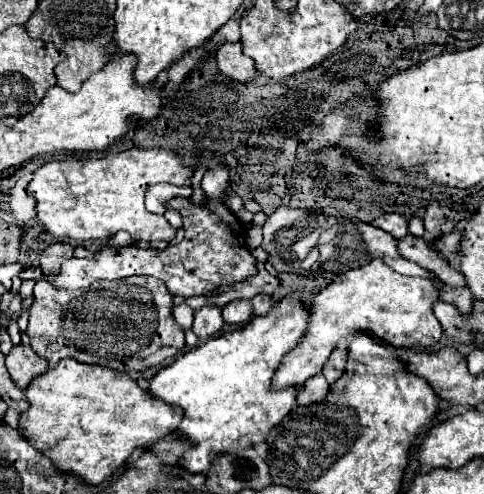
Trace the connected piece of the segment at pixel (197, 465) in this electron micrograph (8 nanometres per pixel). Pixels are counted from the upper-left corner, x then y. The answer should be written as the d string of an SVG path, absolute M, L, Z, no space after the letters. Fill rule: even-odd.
M291 294L271 308L267 316L255 316L247 326L229 330L221 336L209 338L207 342L199 344L195 350L185 352L179 356L171 366L161 368L151 380L147 392L151 398L159 398L167 404L179 406L183 410L183 420L177 426L177 434L185 438L191 448L179 458L179 466L185 468L191 474L207 472L211 462L221 456L221 452L233 452L233 450L243 450L251 448L257 442L263 442L267 432L281 422L291 408L295 406L295 396L297 388L285 388L285 390L273 390L271 388L271 378L281 362L281 358L295 346L299 344L305 328L309 322L309 310L299 302L297 294Z

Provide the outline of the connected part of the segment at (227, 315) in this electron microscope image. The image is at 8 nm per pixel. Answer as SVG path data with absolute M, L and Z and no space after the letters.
M235 300L223 308L223 318L227 324L247 324L253 316L253 306L249 300Z

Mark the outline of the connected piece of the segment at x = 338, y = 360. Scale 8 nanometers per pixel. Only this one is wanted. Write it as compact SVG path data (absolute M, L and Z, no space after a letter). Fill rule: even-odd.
M339 342L339 344L333 348L333 352L331 352L327 364L323 366L323 376L327 378L329 384L333 384L333 382L343 374L345 364L347 364L347 344L345 344L345 342Z

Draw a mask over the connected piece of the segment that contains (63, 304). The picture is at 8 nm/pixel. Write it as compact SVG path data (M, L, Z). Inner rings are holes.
M131 276L123 280L99 280L83 292L59 290L49 282L37 282L33 288L33 306L29 310L27 336L37 356L43 356L51 366L69 356L83 364L99 364L111 370L141 374L147 368L155 368L163 362L171 362L185 346L181 326L173 320L173 296L161 280L153 276Z

